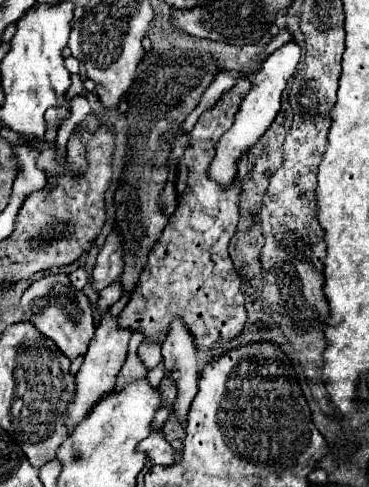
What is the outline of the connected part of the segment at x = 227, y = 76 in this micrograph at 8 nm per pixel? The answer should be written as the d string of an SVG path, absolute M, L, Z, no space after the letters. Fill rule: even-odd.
M222 71L216 75L213 83L203 94L198 106L183 122L182 127L185 133L191 131L201 114L215 105L219 100L218 98L236 84L237 79L232 76L230 72L231 71Z

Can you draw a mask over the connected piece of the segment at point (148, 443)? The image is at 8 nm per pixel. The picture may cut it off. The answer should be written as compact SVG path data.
M161 429L151 431L149 437L145 437L139 443L139 449L143 449L149 455L149 461L153 465L173 465L175 463L175 449L171 447L171 443L165 439Z

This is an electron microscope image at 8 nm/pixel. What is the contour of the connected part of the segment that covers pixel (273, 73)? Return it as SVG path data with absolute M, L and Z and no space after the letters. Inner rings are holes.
M289 41L285 43L283 47L279 47L275 53L271 53L265 61L263 61L263 67L257 75L251 75L251 91L247 93L247 97L243 99L241 107L239 107L239 113L235 117L235 123L233 127L225 133L225 137L219 141L219 147L217 147L217 153L215 153L215 159L211 163L211 169L209 169L209 175L211 179L219 181L221 185L229 185L231 179L235 179L237 175L237 163L249 153L249 149L261 139L261 135L267 131L267 127L271 125L271 121L275 119L277 111L281 109L281 93L283 89L287 87L287 81L293 77L293 73L297 71L297 65L301 61L301 47L295 43L295 41Z

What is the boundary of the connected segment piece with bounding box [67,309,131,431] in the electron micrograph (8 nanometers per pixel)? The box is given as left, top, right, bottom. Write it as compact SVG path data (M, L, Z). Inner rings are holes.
M107 309L103 313L103 319L89 343L89 349L85 353L85 363L81 365L79 373L77 373L77 395L75 401L71 401L69 411L67 411L67 427L69 431L75 427L75 423L81 421L81 417L85 417L87 409L91 409L91 405L95 405L95 401L99 401L99 397L103 397L105 393L109 393L115 385L115 377L127 357L127 343L131 337L131 329L123 329L117 323L117 317L111 315L111 309Z

